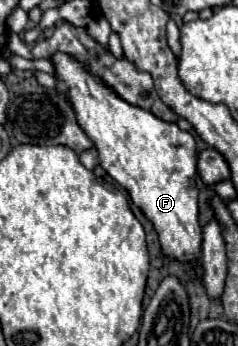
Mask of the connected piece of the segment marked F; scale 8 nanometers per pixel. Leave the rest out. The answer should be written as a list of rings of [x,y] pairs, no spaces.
[[[54,54],[52,62],[56,64],[56,80],[58,92],[70,92],[70,100],[74,104],[74,112],[80,128],[88,134],[100,154],[100,166],[122,186],[128,190],[132,202],[144,212],[144,216],[154,224],[162,250],[176,260],[198,260],[202,246],[202,230],[198,226],[198,190],[196,190],[196,140],[190,132],[178,128],[178,124],[164,122],[148,110],[136,108],[122,98],[118,98],[110,88],[106,88],[100,80],[90,76],[80,62],[66,54]]]

